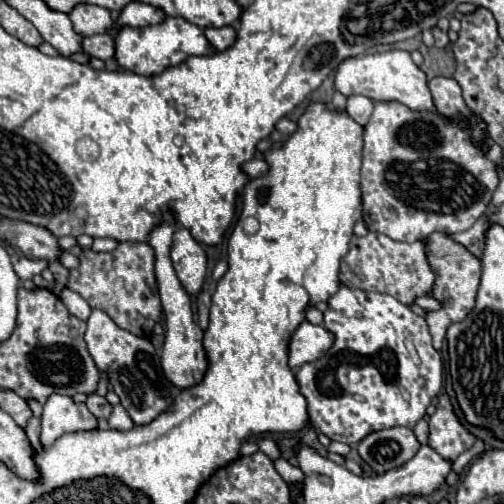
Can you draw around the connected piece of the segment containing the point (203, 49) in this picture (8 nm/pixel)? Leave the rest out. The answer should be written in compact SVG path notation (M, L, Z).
M166 16L164 22L156 26L146 26L146 28L122 28L120 34L116 36L116 62L142 76L156 76L162 74L168 66L178 66L182 64L188 56L212 56L216 54L214 46L204 36L204 30L198 28L196 24L184 20L184 18L170 18Z

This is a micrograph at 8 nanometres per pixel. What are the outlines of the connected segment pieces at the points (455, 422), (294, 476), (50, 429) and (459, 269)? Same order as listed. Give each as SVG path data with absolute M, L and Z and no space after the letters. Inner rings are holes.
M440 394L440 402L436 406L434 416L430 418L430 438L428 444L444 458L456 460L462 452L472 448L476 436L470 434L454 414L452 402L448 394Z
M280 458L278 462L274 462L274 468L278 470L278 474L288 482L288 484L300 484L304 480L304 474L300 468L290 466L284 458Z
M52 394L44 404L40 442L42 446L52 446L52 442L62 434L92 430L96 426L98 426L96 416L90 414L84 404L74 404L72 398Z
M434 232L434 234L426 236L424 244L426 244L426 260L428 260L428 264L436 276L430 296L442 304L440 310L426 310L424 318L430 326L430 334L434 338L434 348L440 350L448 326L464 320L466 314L474 308L476 290L478 290L482 270L480 270L480 260L466 246L458 244L456 240L452 240L444 232Z

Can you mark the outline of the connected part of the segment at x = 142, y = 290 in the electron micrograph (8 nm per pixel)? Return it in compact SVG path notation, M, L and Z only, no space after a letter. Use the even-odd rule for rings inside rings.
M122 242L114 252L96 254L86 248L80 254L78 268L70 270L68 288L78 292L92 308L104 310L120 328L148 338L156 320L160 318L160 296L156 290L156 276L154 276L154 250L146 244L128 244Z

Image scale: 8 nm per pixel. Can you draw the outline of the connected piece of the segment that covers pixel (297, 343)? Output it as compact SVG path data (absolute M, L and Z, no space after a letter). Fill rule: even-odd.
M304 320L290 338L290 368L300 368L306 362L316 362L334 344L334 334L324 326Z

